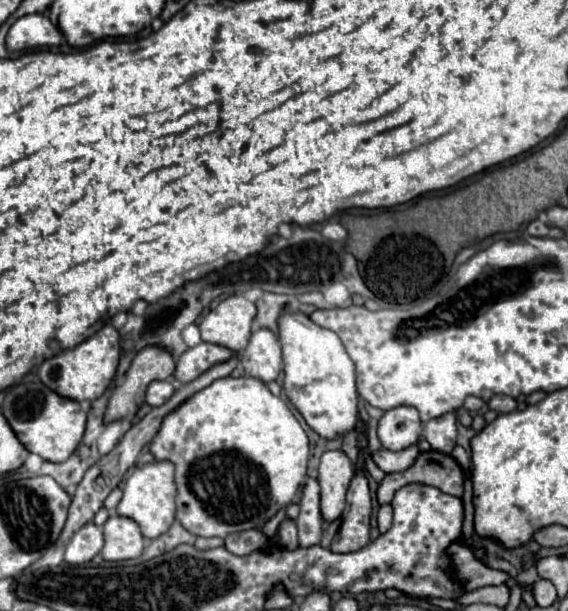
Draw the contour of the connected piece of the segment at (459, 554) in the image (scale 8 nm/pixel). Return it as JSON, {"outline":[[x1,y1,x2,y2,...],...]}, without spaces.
{"outline":[[463,544,451,546,449,554,453,556,457,578,465,582,465,590,467,592,471,592,475,588,481,588,481,586,489,586,489,584,509,582,509,576,505,572,499,572,499,570,493,570,493,568,485,566]]}

